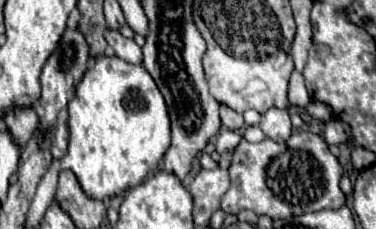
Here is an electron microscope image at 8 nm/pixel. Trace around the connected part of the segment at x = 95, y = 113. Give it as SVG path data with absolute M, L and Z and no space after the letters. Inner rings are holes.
M97 57L95 65L91 69L85 71L83 79L77 83L75 87L75 97L69 101L69 151L67 155L61 159L61 169L71 169L75 173L75 177L79 179L79 185L83 187L85 195L91 199L99 199L99 201L107 201L119 193L123 193L127 187L137 187L139 183L143 183L143 179L147 179L147 175L153 175L155 171L161 169L161 159L167 153L167 147L171 145L171 129L169 129L169 115L167 115L167 107L165 107L165 99L159 93L153 77L143 69L143 65L131 65L119 57Z

